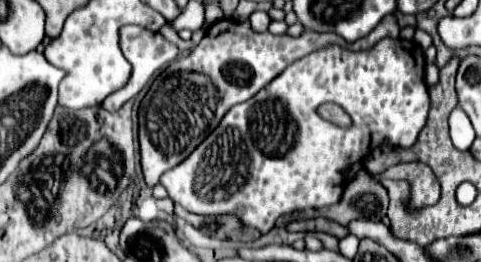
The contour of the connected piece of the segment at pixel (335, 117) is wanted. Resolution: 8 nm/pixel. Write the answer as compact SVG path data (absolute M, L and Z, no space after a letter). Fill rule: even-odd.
M324 103L322 107L318 107L318 113L320 113L324 119L328 119L328 121L340 125L340 127L348 127L348 125L350 125L350 117L344 113L342 107L338 107L338 105L334 105L334 103Z

